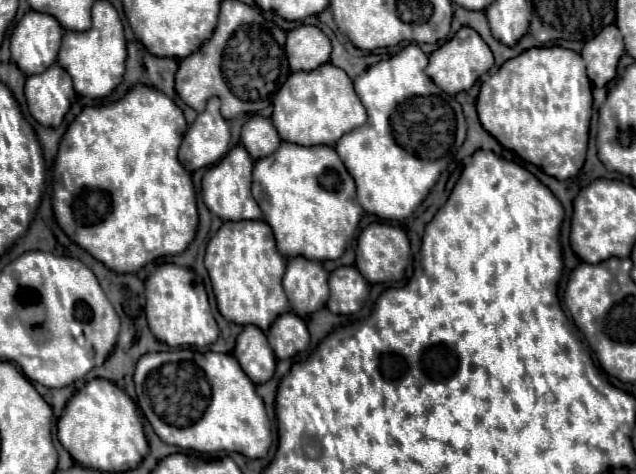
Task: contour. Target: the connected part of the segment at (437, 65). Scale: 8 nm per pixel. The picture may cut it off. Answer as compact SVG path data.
M463 26L451 40L447 40L439 50L435 50L429 56L429 66L425 68L427 76L447 94L459 94L463 90L469 90L479 76L489 72L493 66L493 54L489 46L483 42L483 38L469 26Z

